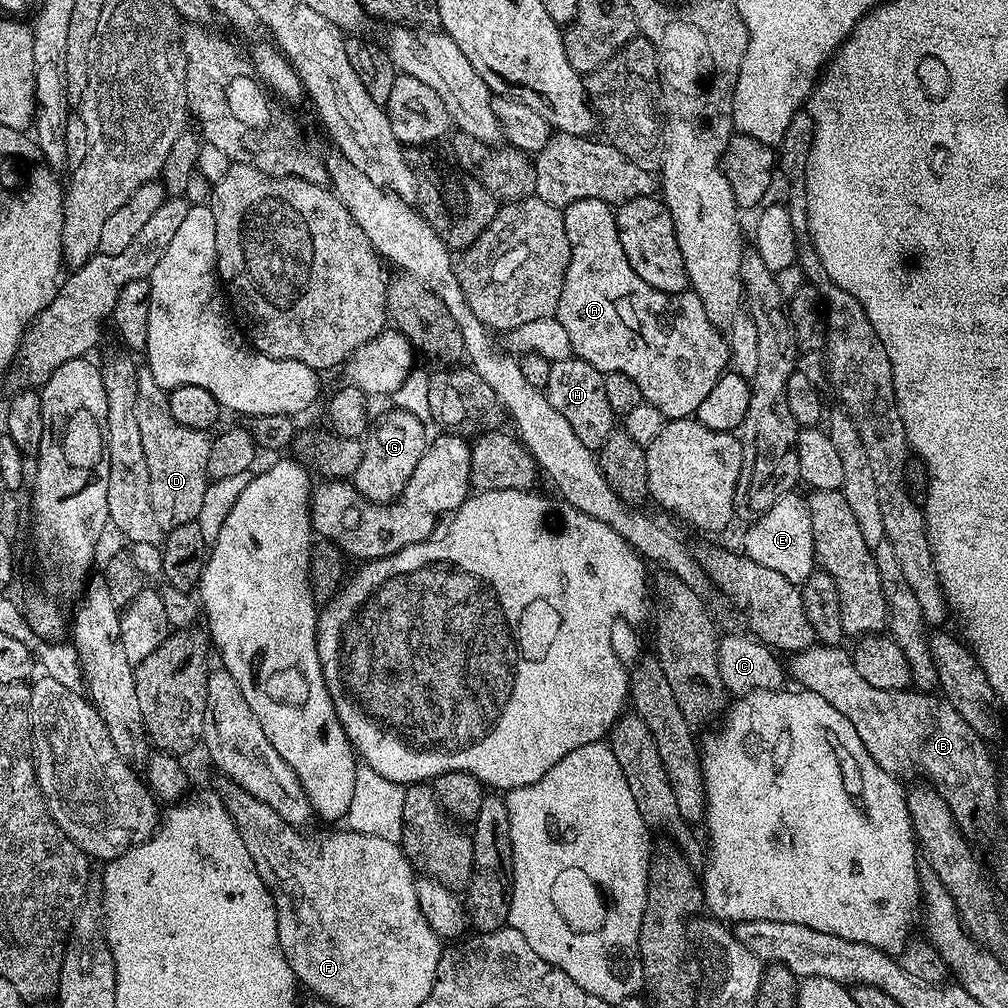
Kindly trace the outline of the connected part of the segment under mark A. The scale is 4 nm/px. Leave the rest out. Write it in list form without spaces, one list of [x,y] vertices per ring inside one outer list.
[[[582,198],[568,204],[563,213],[572,249],[555,317],[566,326],[575,359],[590,362],[590,366],[605,374],[617,372],[634,378],[638,390],[642,390],[644,403],[653,404],[665,421],[695,417],[706,394],[714,390],[718,378],[729,367],[729,341],[725,333],[710,322],[706,306],[702,306],[702,298],[696,292],[663,292],[638,278],[626,258],[626,250],[622,250],[622,242],[618,242],[613,205],[598,198]]]

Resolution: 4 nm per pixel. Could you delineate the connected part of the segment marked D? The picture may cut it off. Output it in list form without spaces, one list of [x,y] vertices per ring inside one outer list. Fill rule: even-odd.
[[[147,366],[137,367],[138,402],[135,413],[138,431],[142,433],[142,450],[146,454],[146,467],[150,470],[150,507],[158,518],[161,530],[193,523],[204,508],[204,495],[208,492],[210,477],[208,463],[213,437],[174,422],[170,414],[168,392],[150,374]]]

